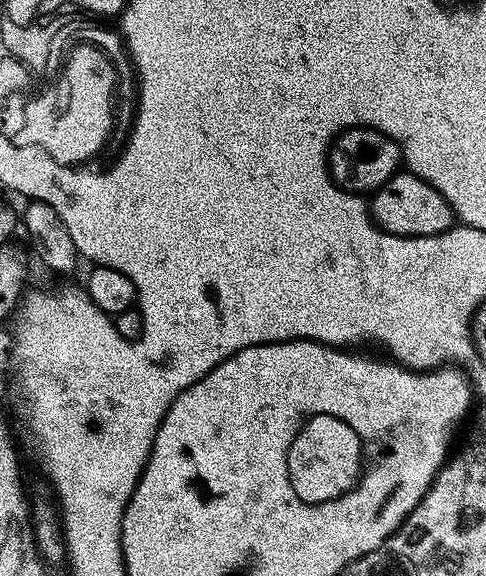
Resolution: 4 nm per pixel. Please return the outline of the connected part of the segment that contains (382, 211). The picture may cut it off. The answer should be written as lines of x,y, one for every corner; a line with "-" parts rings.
406,171
394,173
381,188
375,190
369,201
369,208
375,224
398,237
441,235
452,228
456,220
449,203
431,184

